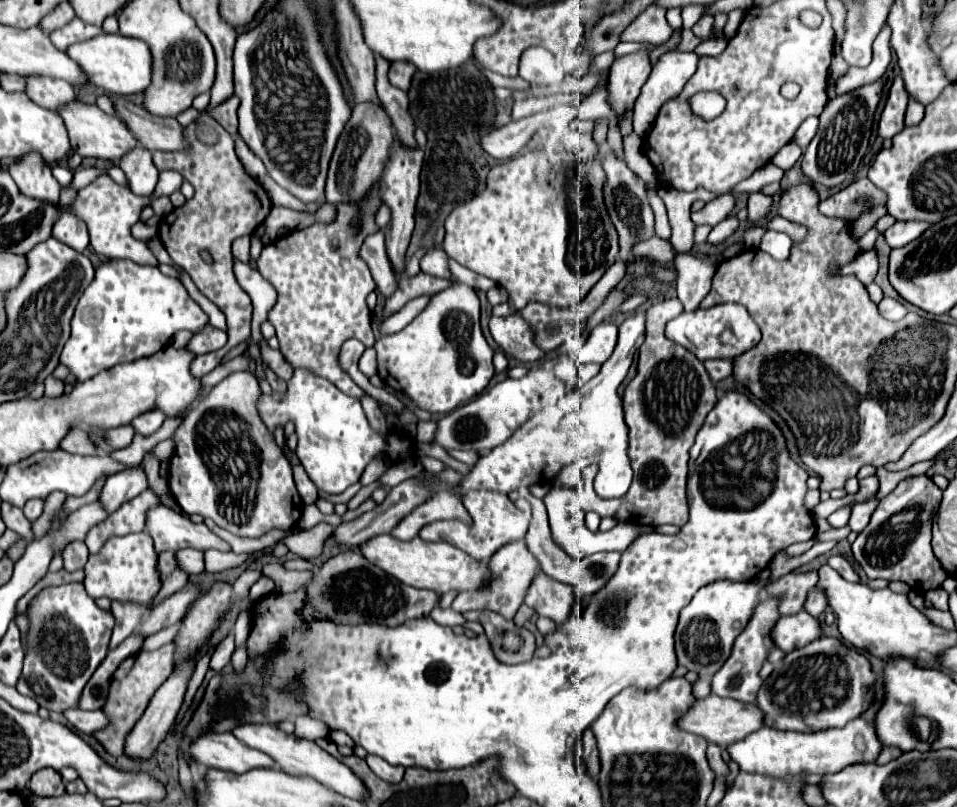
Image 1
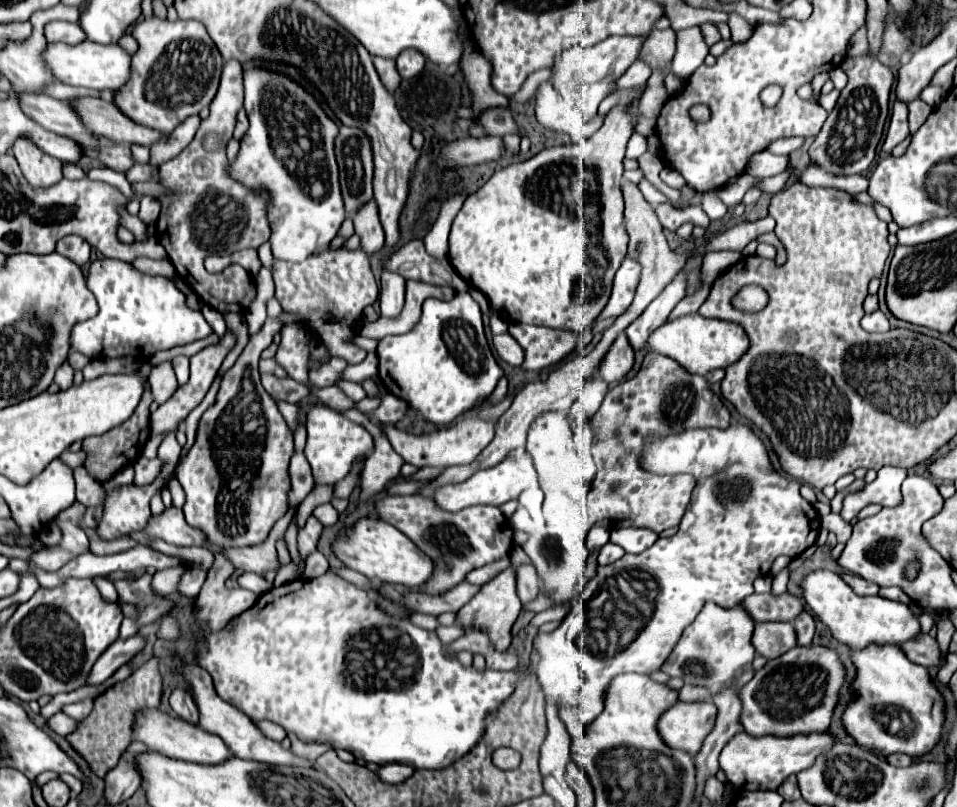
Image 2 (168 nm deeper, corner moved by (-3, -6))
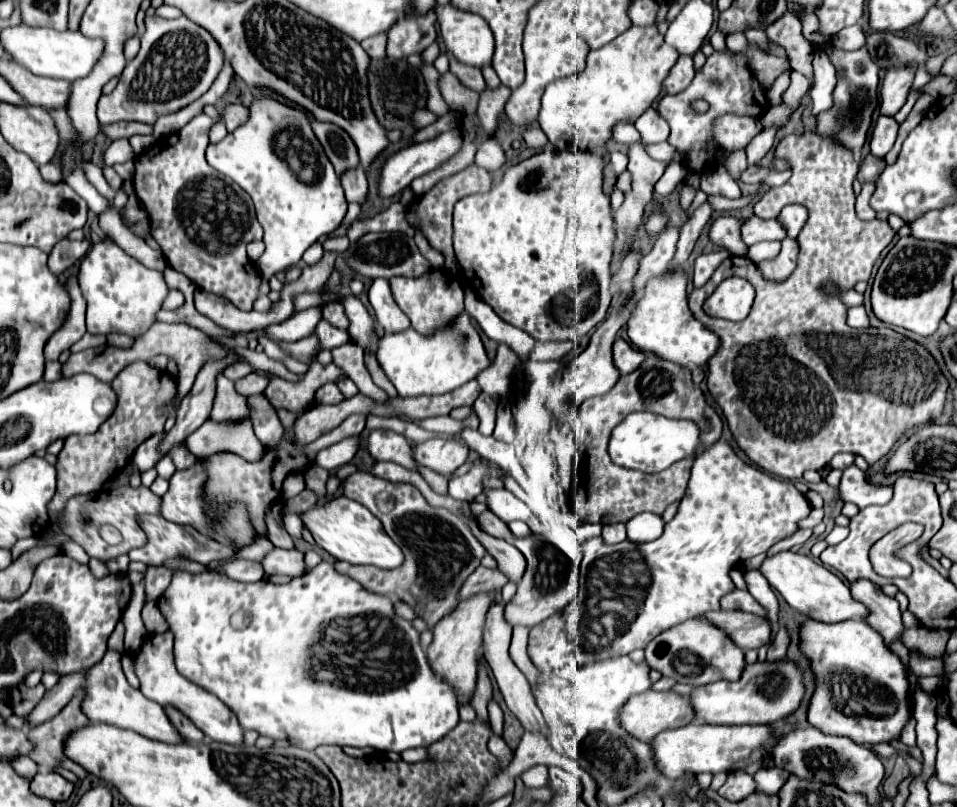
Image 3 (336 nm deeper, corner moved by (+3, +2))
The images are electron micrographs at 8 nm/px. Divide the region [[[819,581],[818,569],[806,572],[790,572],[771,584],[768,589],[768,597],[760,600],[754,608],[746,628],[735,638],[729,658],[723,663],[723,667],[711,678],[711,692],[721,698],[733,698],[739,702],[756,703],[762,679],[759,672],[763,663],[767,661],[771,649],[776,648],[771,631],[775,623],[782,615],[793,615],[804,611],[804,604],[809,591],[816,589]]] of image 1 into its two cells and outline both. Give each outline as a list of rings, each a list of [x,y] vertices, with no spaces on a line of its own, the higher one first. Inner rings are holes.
[[[818,569],[806,572],[790,572],[771,584],[768,597],[779,597],[781,615],[793,615],[804,611],[809,591],[816,589],[819,581]]]
[[[766,597],[757,603],[746,628],[735,638],[729,658],[711,678],[711,692],[714,696],[733,698],[739,702],[756,703],[762,686],[762,679],[759,677],[761,666],[767,661],[771,649],[776,648],[771,631],[782,616],[779,612],[779,603],[779,597]]]

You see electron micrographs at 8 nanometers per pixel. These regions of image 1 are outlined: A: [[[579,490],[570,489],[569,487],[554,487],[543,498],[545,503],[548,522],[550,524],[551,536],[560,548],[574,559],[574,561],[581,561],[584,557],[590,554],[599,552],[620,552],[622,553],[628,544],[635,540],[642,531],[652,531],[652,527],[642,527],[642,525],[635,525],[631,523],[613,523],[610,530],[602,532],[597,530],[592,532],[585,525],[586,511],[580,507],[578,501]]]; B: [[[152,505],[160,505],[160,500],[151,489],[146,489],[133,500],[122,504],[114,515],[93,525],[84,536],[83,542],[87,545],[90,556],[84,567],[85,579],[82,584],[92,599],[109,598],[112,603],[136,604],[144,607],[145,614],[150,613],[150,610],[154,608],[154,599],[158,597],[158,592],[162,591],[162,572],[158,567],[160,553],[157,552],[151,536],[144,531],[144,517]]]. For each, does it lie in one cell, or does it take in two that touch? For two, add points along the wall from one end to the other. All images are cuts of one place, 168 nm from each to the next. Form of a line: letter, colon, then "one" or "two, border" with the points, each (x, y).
A: one
B: two, border (143, 531), (112, 536), (97, 553), (90, 555)

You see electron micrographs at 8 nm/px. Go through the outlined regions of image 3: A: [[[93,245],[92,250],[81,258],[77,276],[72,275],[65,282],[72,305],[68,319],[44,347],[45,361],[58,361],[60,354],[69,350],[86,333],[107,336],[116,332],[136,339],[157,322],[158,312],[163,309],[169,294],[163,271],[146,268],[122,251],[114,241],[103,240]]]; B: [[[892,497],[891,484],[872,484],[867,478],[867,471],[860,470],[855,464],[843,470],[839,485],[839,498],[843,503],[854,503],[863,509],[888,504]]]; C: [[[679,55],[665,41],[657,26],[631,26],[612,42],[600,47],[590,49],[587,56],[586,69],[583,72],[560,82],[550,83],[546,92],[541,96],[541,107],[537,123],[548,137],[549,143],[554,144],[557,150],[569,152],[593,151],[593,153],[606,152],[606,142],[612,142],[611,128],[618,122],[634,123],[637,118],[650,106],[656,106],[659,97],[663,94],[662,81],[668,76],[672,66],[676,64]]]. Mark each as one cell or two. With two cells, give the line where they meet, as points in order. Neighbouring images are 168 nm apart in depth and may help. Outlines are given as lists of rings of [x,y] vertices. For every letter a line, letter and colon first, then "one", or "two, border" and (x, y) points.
A: two, border (76, 276), (77, 285), (86, 305), (84, 324), (87, 332)
B: one
C: one

